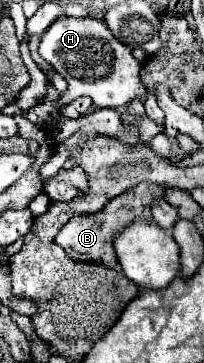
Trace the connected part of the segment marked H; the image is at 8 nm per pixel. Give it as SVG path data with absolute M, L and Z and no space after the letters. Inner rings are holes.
M58 18L58 22L54 22L42 36L40 42L40 56L54 66L54 70L68 82L68 90L60 96L60 98L68 98L68 102L80 98L80 96L88 96L92 98L96 108L120 108L130 104L132 100L146 100L146 90L140 82L140 62L132 56L132 48L122 44L118 38L114 38L114 34L108 30L104 20L98 18Z

